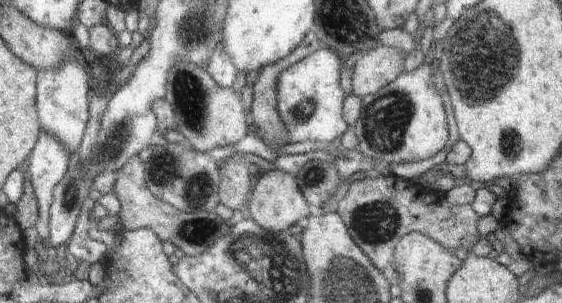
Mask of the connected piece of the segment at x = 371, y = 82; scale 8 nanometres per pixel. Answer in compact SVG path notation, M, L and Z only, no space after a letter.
M378 46L357 58L352 74L352 93L367 97L381 90L405 71L408 53L388 46Z

